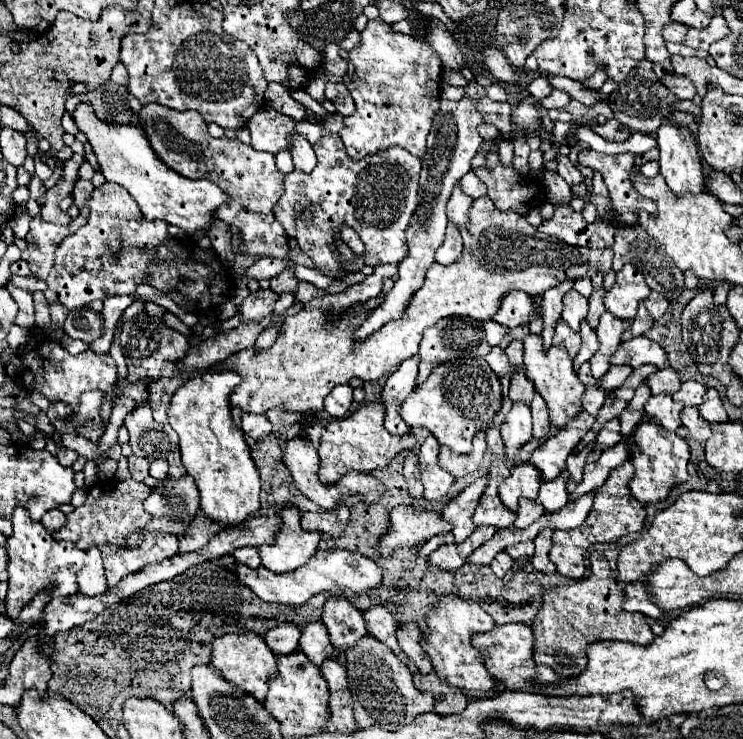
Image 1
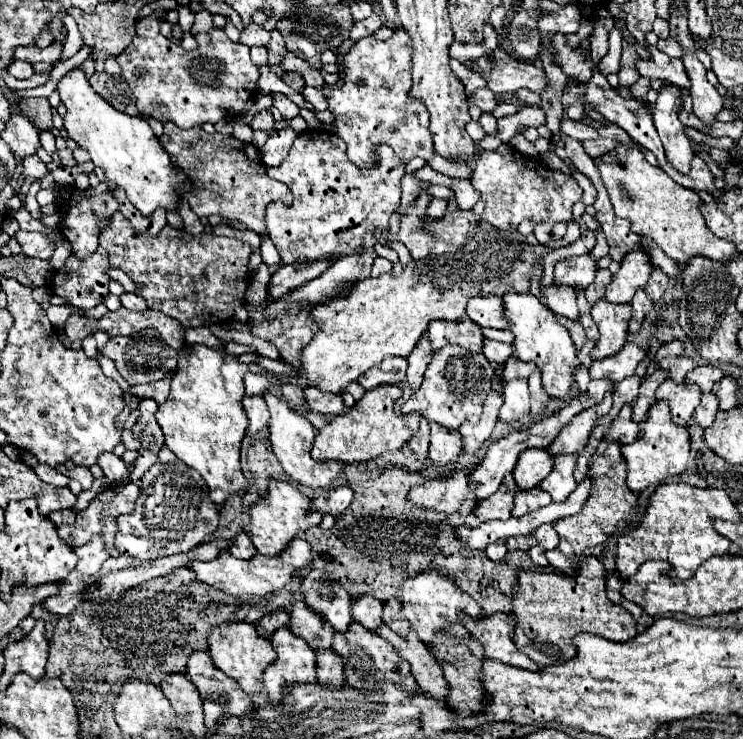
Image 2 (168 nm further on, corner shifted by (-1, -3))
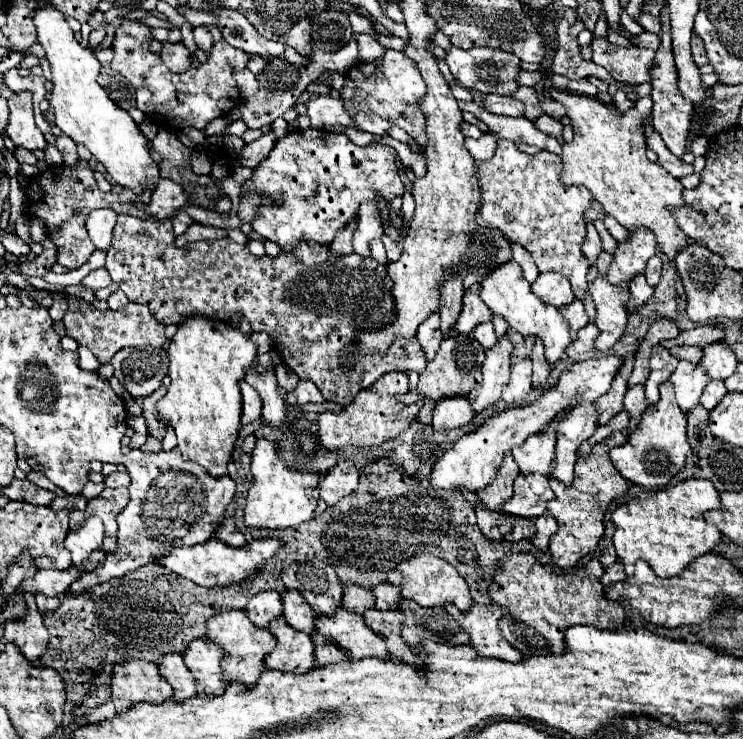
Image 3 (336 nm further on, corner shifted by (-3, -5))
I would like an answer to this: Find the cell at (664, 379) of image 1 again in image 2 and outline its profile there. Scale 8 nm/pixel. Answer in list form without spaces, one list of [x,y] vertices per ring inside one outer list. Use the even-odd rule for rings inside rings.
[[[675,357],[675,359],[667,361],[667,365],[663,365],[663,367],[667,369],[667,373],[673,381],[685,381],[685,375],[691,369],[695,369],[695,361],[687,359],[687,357]]]

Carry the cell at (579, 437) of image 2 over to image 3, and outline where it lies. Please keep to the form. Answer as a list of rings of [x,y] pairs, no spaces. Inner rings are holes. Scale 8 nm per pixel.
[[[633,357],[623,359],[621,371],[617,371],[617,375],[613,377],[611,389],[595,401],[599,405],[599,409],[601,409],[601,415],[599,415],[599,421],[597,421],[599,425],[611,421],[619,411],[623,411],[623,397],[625,397],[625,391],[627,391],[627,379],[631,375],[633,361],[635,361]]]

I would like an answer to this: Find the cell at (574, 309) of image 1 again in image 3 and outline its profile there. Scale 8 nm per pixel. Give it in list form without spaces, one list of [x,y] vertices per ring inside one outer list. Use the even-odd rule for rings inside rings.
[[[555,271],[539,273],[539,277],[531,283],[531,289],[545,303],[551,303],[555,307],[563,307],[575,299],[569,281],[561,273],[555,273]]]

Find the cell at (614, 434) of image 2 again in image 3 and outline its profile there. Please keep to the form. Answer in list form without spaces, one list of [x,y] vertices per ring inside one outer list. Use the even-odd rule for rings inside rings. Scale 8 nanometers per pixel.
[[[633,385],[633,387],[629,387],[627,393],[625,393],[625,409],[627,409],[629,415],[631,415],[629,429],[625,431],[627,435],[637,427],[639,417],[643,415],[645,407],[647,407],[647,405],[645,405],[645,391],[643,391],[643,385]]]

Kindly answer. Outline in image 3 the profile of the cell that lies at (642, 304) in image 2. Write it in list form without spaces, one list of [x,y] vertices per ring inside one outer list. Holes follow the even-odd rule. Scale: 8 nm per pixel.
[[[637,275],[637,279],[631,279],[629,291],[631,291],[631,297],[637,301],[637,305],[643,305],[653,295],[653,287],[647,285],[645,275]]]

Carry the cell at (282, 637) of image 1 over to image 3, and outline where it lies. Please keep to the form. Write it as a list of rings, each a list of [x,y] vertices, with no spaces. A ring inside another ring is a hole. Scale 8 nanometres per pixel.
[[[263,591],[249,599],[249,605],[245,607],[245,613],[257,627],[267,627],[269,621],[281,615],[281,595],[277,591]]]

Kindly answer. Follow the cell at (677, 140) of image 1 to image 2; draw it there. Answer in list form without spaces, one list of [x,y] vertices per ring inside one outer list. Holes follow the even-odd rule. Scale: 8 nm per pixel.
[[[667,85],[659,91],[659,97],[653,105],[653,121],[657,133],[661,137],[667,161],[679,171],[687,173],[691,169],[691,161],[695,157],[691,143],[683,131],[683,123],[677,113],[681,107],[681,89],[675,85]]]

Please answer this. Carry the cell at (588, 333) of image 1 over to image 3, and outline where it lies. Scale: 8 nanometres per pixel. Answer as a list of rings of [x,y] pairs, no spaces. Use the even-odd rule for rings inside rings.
[[[499,141],[493,159],[477,165],[481,205],[475,221],[481,227],[499,229],[511,243],[521,243],[533,255],[539,271],[563,273],[569,279],[575,297],[583,301],[589,321],[593,321],[593,299],[581,287],[587,285],[587,259],[581,253],[581,243],[585,239],[583,215],[591,207],[593,195],[587,187],[565,185],[559,179],[561,169],[561,159],[555,153],[539,151],[535,155],[525,155],[513,141]]]

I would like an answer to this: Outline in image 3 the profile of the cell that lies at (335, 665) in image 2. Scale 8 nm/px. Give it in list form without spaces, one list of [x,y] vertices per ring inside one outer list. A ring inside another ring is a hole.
[[[315,633],[313,641],[315,641],[315,661],[317,661],[317,665],[337,663],[337,661],[341,661],[341,659],[347,657],[341,647],[337,647],[333,641],[325,639],[325,637],[319,635],[319,633]]]

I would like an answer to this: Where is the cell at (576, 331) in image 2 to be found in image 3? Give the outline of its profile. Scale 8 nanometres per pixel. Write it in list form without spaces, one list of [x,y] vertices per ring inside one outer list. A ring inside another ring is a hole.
[[[573,299],[573,303],[561,307],[561,313],[563,313],[563,317],[565,317],[565,321],[567,321],[567,325],[569,325],[573,337],[575,337],[577,331],[579,331],[581,327],[585,327],[587,321],[589,321],[589,317],[587,317],[587,313],[585,313],[585,309],[583,309],[581,299]]]

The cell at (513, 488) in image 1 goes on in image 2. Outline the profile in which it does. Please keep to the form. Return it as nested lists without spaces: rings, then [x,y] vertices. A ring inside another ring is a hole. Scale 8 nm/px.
[[[545,449],[523,451],[513,469],[517,491],[537,487],[551,473],[551,469],[553,469],[553,459]]]

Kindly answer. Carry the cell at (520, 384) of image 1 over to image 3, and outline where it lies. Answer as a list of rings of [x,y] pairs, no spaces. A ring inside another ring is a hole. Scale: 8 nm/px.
[[[509,329],[507,333],[509,333],[511,341],[513,341],[513,353],[511,353],[511,363],[519,363],[521,359],[529,357],[529,353],[531,353],[531,349],[533,349],[533,339],[525,339],[525,337],[517,335],[517,331],[513,331],[513,329]]]

